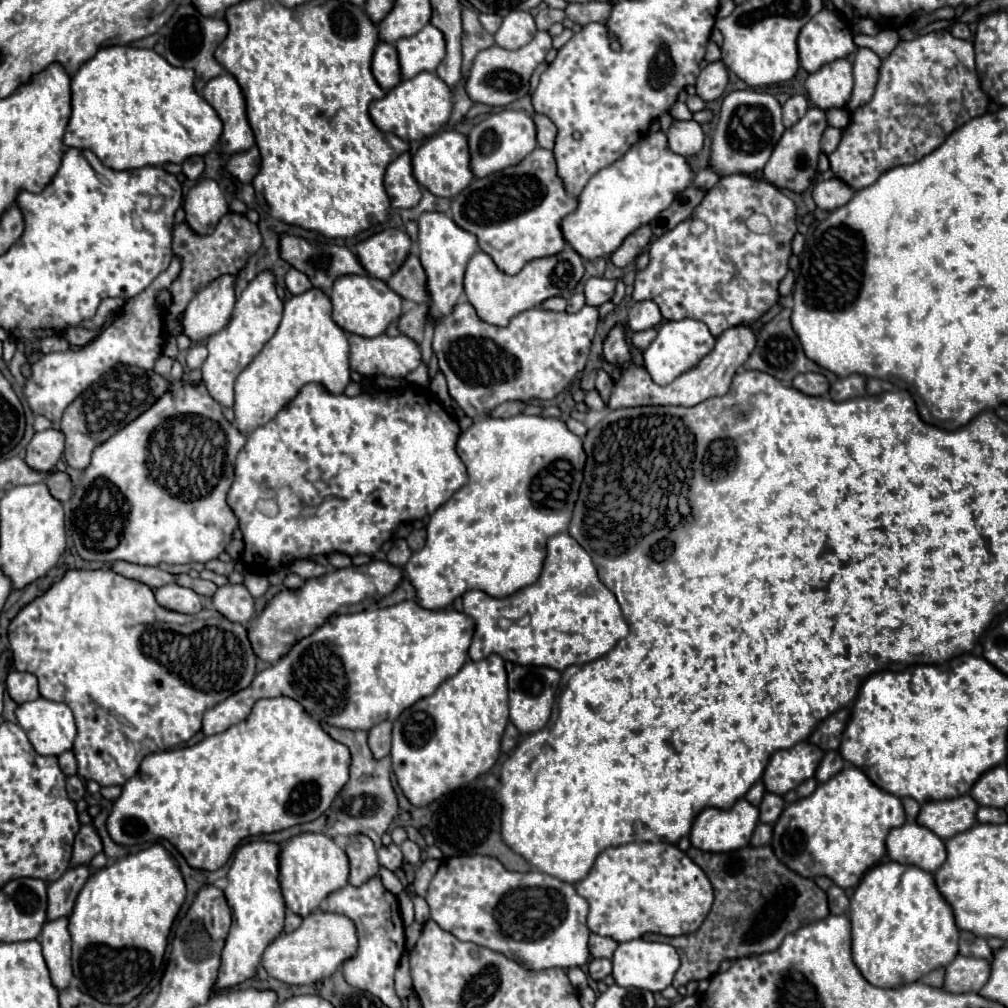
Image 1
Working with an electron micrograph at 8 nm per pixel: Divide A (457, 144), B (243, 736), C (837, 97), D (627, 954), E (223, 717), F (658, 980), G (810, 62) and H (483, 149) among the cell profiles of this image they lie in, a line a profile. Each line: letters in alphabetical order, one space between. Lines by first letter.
A
B
C
D F
E
G
H

